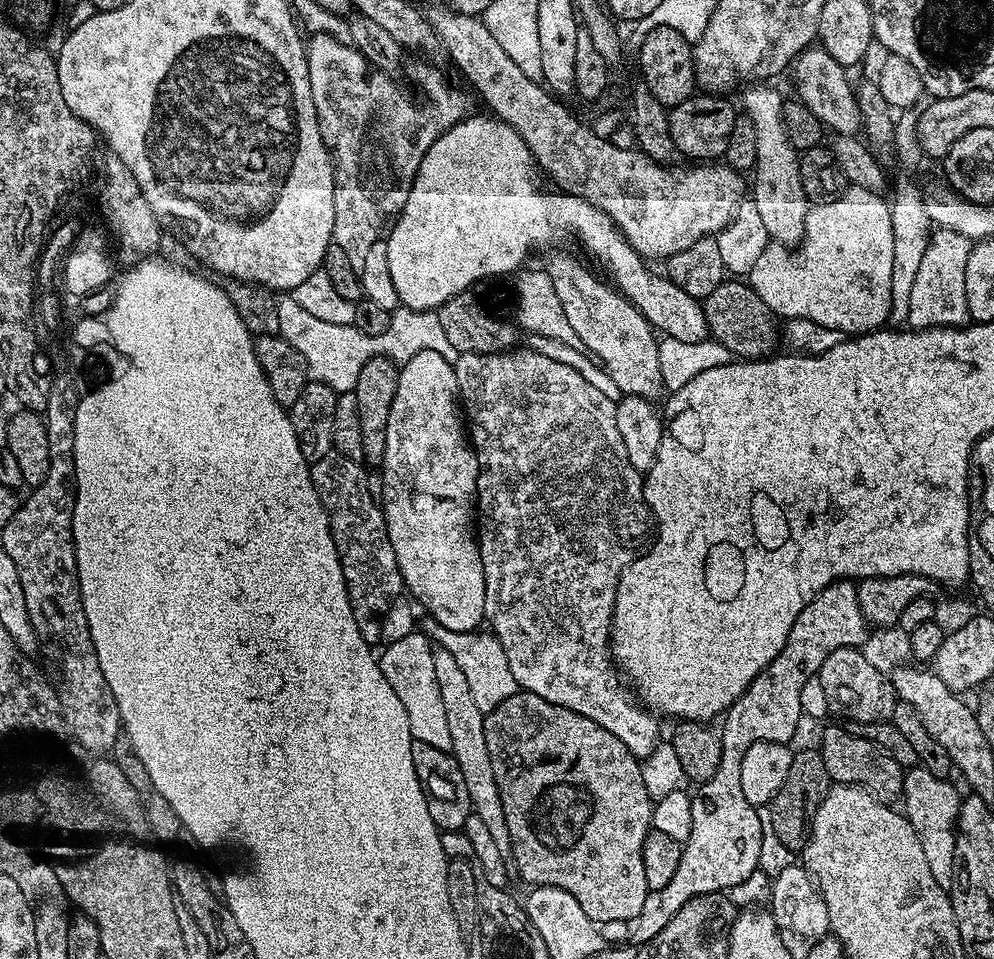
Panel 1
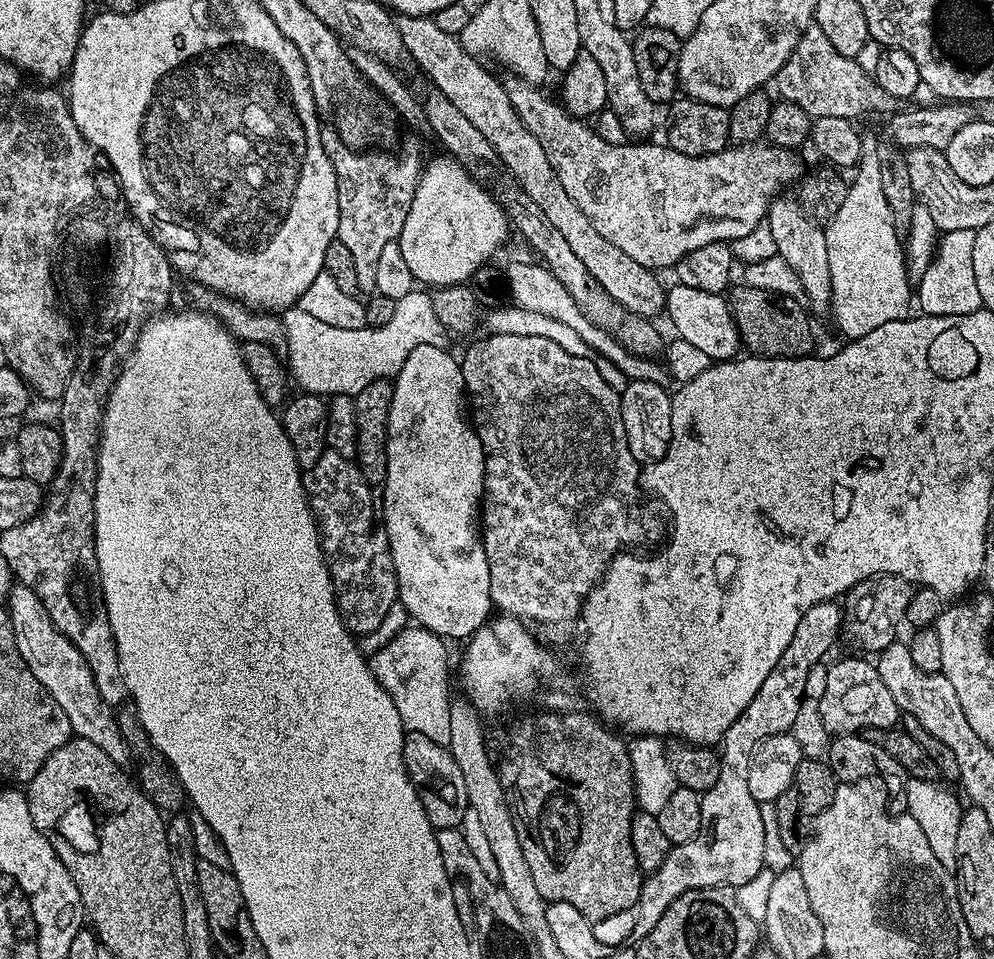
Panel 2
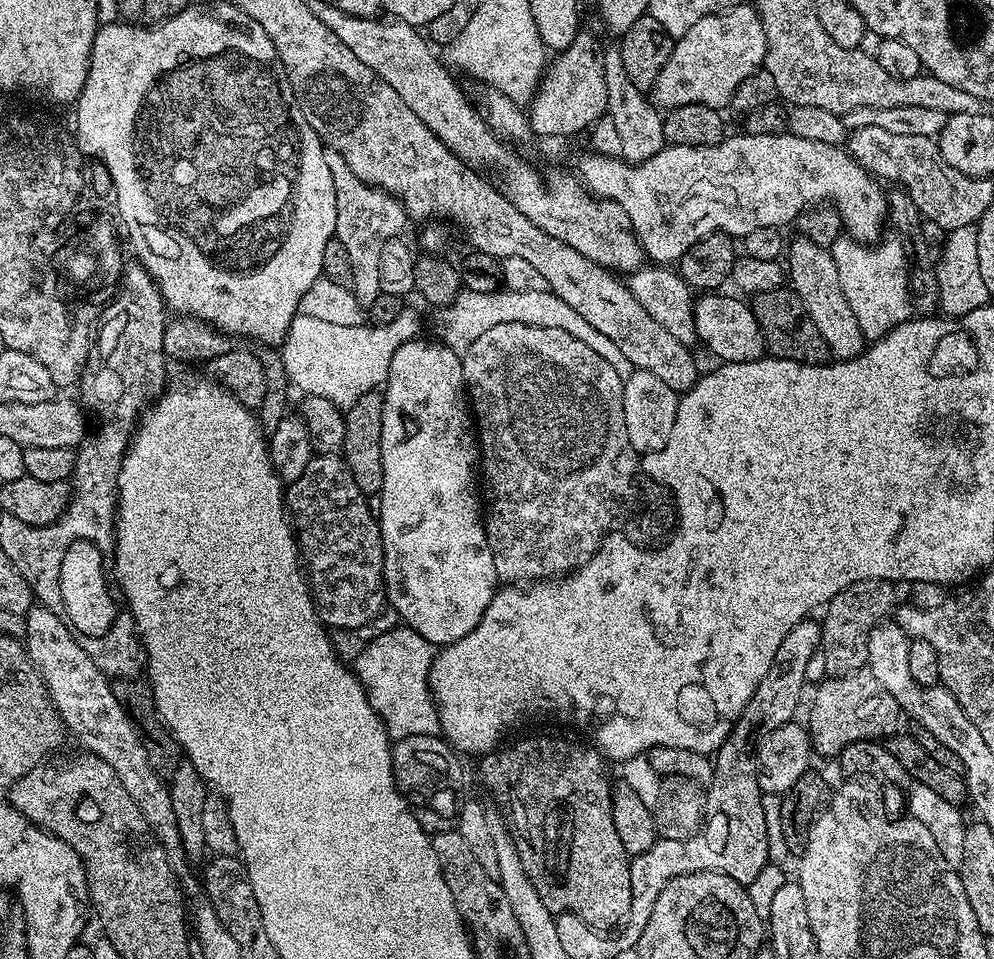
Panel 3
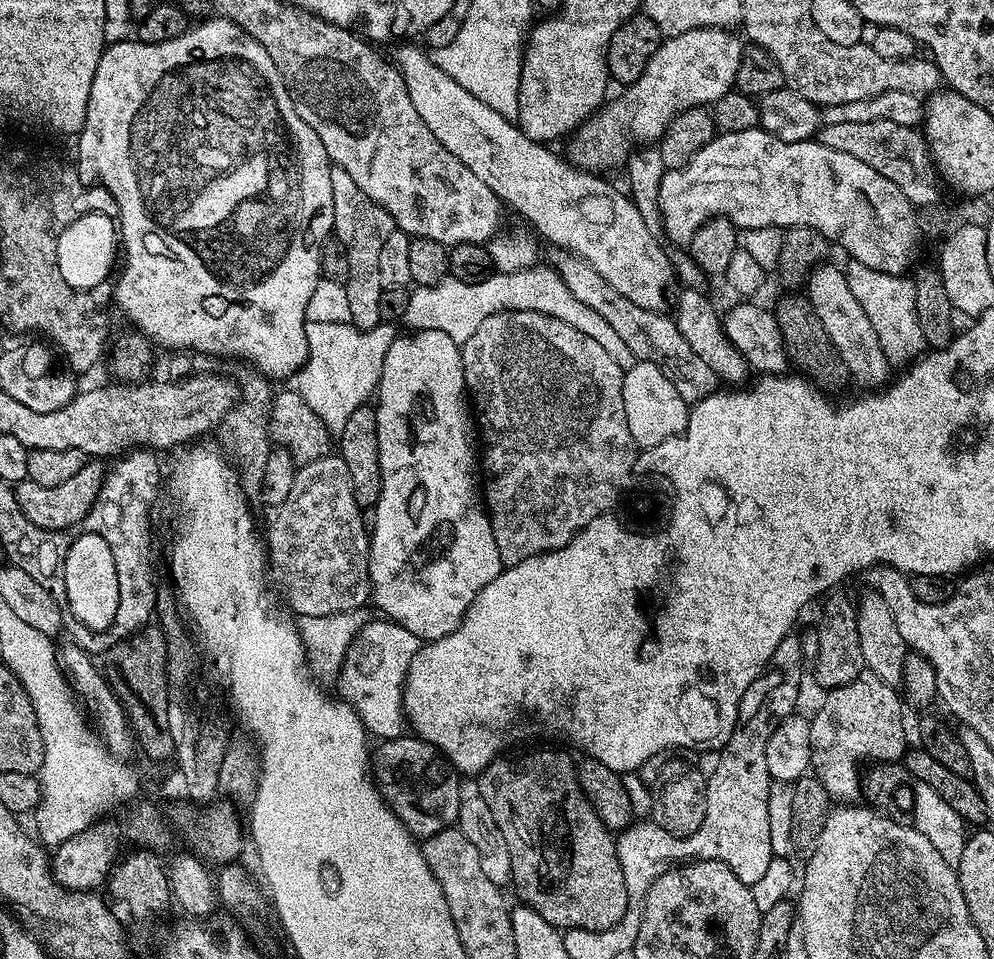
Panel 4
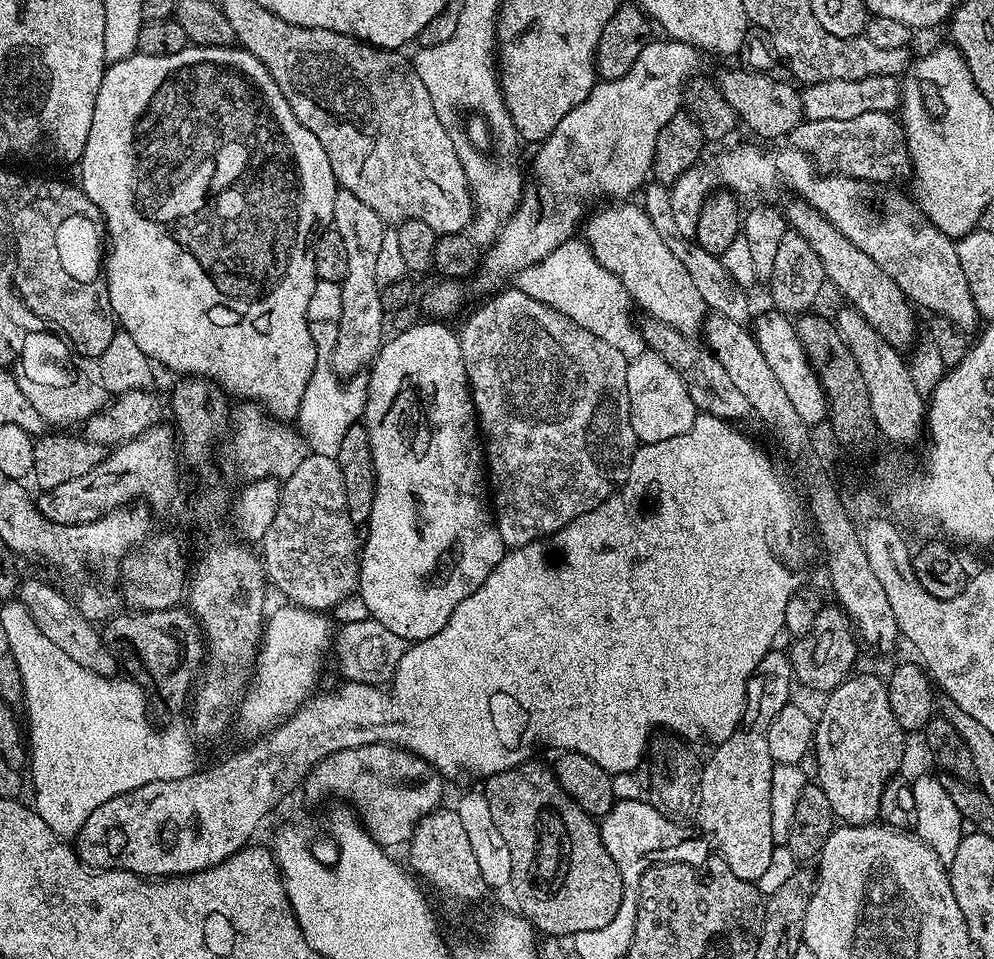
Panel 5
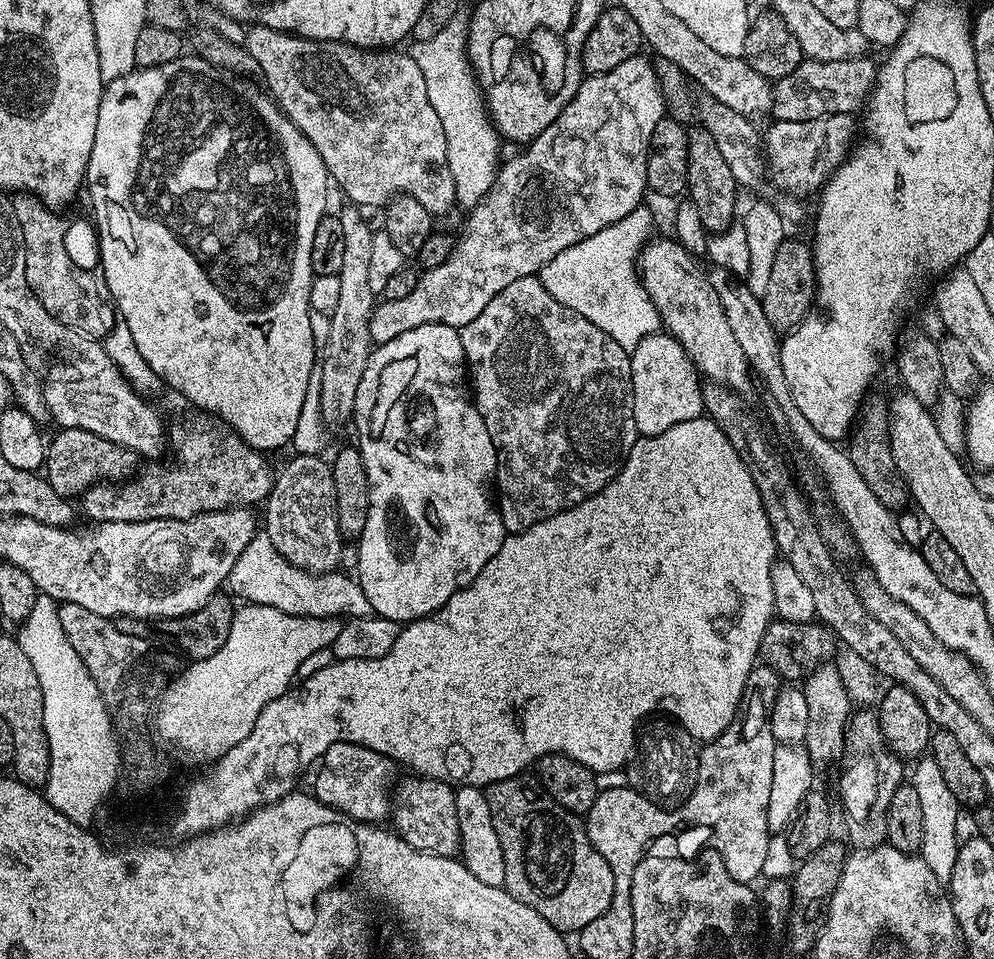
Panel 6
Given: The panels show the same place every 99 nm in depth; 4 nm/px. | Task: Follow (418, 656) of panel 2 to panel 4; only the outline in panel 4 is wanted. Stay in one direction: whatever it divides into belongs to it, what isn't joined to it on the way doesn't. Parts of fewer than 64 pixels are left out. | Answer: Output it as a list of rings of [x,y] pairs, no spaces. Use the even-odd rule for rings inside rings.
[[[373,618],[358,630],[357,636],[350,642],[338,677],[338,685],[340,684],[338,695],[340,699],[352,705],[352,709],[358,714],[369,737],[376,739],[377,736],[377,741],[383,742],[405,735],[404,683],[406,674],[410,670],[410,662],[414,658],[414,654],[418,654],[421,643],[418,637],[410,634],[410,630],[398,626],[387,618]]]

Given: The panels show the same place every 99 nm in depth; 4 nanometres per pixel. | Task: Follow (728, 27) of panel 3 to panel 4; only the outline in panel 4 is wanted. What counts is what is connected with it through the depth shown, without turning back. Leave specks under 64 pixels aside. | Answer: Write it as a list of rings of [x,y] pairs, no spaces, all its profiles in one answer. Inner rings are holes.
[[[699,28],[686,30],[686,34],[667,37],[661,43],[659,50],[646,62],[646,70],[633,82],[623,89],[624,92],[617,100],[609,99],[593,116],[588,117],[575,132],[571,133],[567,141],[571,163],[577,168],[597,174],[607,173],[607,168],[616,168],[625,163],[628,153],[633,151],[636,142],[656,142],[664,135],[666,126],[691,108],[702,108],[716,103],[727,92],[733,91],[738,66],[744,57],[745,41],[736,37],[735,31],[726,28]]]

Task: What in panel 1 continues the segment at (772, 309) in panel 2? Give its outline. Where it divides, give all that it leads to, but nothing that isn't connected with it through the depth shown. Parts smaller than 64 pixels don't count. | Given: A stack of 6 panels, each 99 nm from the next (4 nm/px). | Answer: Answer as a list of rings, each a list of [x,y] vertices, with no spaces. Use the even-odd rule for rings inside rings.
[[[725,278],[718,290],[714,290],[714,294],[710,294],[702,303],[709,337],[719,342],[733,357],[758,360],[773,351],[771,348],[776,344],[776,336],[778,340],[777,317],[747,283],[736,278]]]

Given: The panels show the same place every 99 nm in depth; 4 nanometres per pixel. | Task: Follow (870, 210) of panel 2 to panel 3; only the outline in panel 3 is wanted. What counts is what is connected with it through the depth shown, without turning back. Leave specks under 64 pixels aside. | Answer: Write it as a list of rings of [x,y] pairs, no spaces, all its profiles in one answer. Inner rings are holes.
[[[839,238],[830,247],[832,257],[838,266],[838,278],[844,287],[846,302],[850,302],[850,310],[854,310],[854,318],[858,318],[858,326],[862,326],[865,341],[883,340],[887,332],[893,332],[900,324],[904,324],[913,315],[912,293],[908,291],[908,258],[904,255],[904,245],[895,238],[881,239],[875,246],[859,244],[851,238]]]

